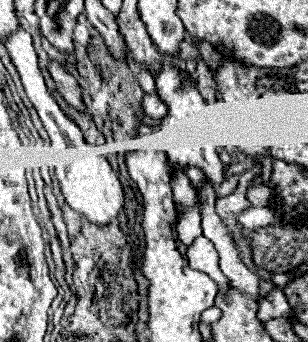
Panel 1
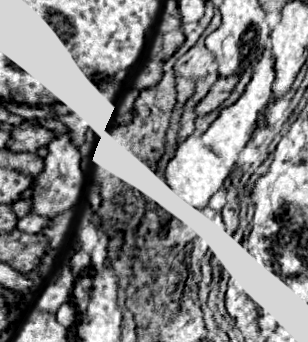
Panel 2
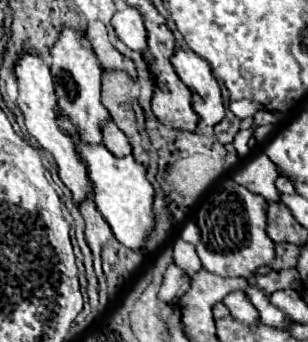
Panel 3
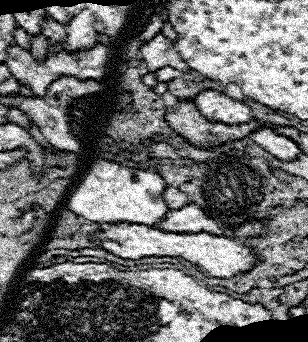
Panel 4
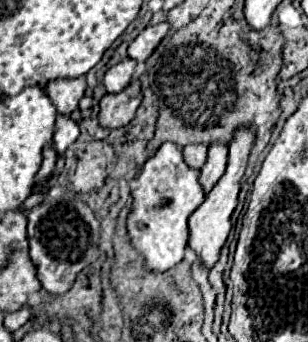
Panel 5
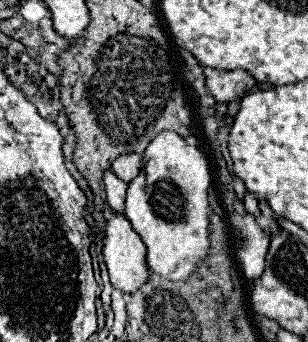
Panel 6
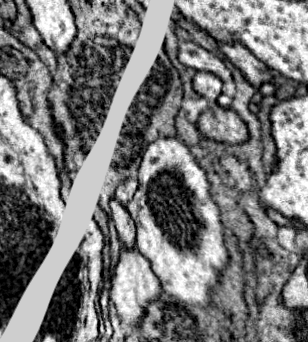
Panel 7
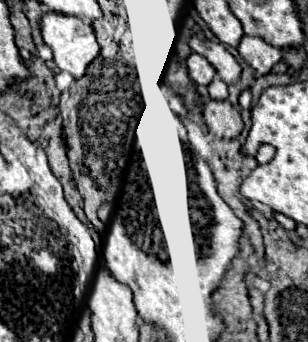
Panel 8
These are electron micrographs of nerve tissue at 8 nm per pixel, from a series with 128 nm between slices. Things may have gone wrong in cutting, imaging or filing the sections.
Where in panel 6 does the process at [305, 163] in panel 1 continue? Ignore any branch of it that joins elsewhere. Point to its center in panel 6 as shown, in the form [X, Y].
[229, 86]

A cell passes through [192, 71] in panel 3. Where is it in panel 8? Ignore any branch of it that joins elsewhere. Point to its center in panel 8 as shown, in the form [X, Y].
[200, 70]

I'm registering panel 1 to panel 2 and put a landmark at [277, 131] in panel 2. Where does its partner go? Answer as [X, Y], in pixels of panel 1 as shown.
[25, 130]

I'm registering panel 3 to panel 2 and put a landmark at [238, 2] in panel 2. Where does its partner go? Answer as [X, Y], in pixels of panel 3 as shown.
[74, 23]

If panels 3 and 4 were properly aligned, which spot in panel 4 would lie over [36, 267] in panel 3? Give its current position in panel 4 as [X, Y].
[73, 304]

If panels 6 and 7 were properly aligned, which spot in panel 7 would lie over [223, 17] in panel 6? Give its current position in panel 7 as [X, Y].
[241, 16]

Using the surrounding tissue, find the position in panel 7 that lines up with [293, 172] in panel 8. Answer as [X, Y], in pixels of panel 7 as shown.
[307, 184]

